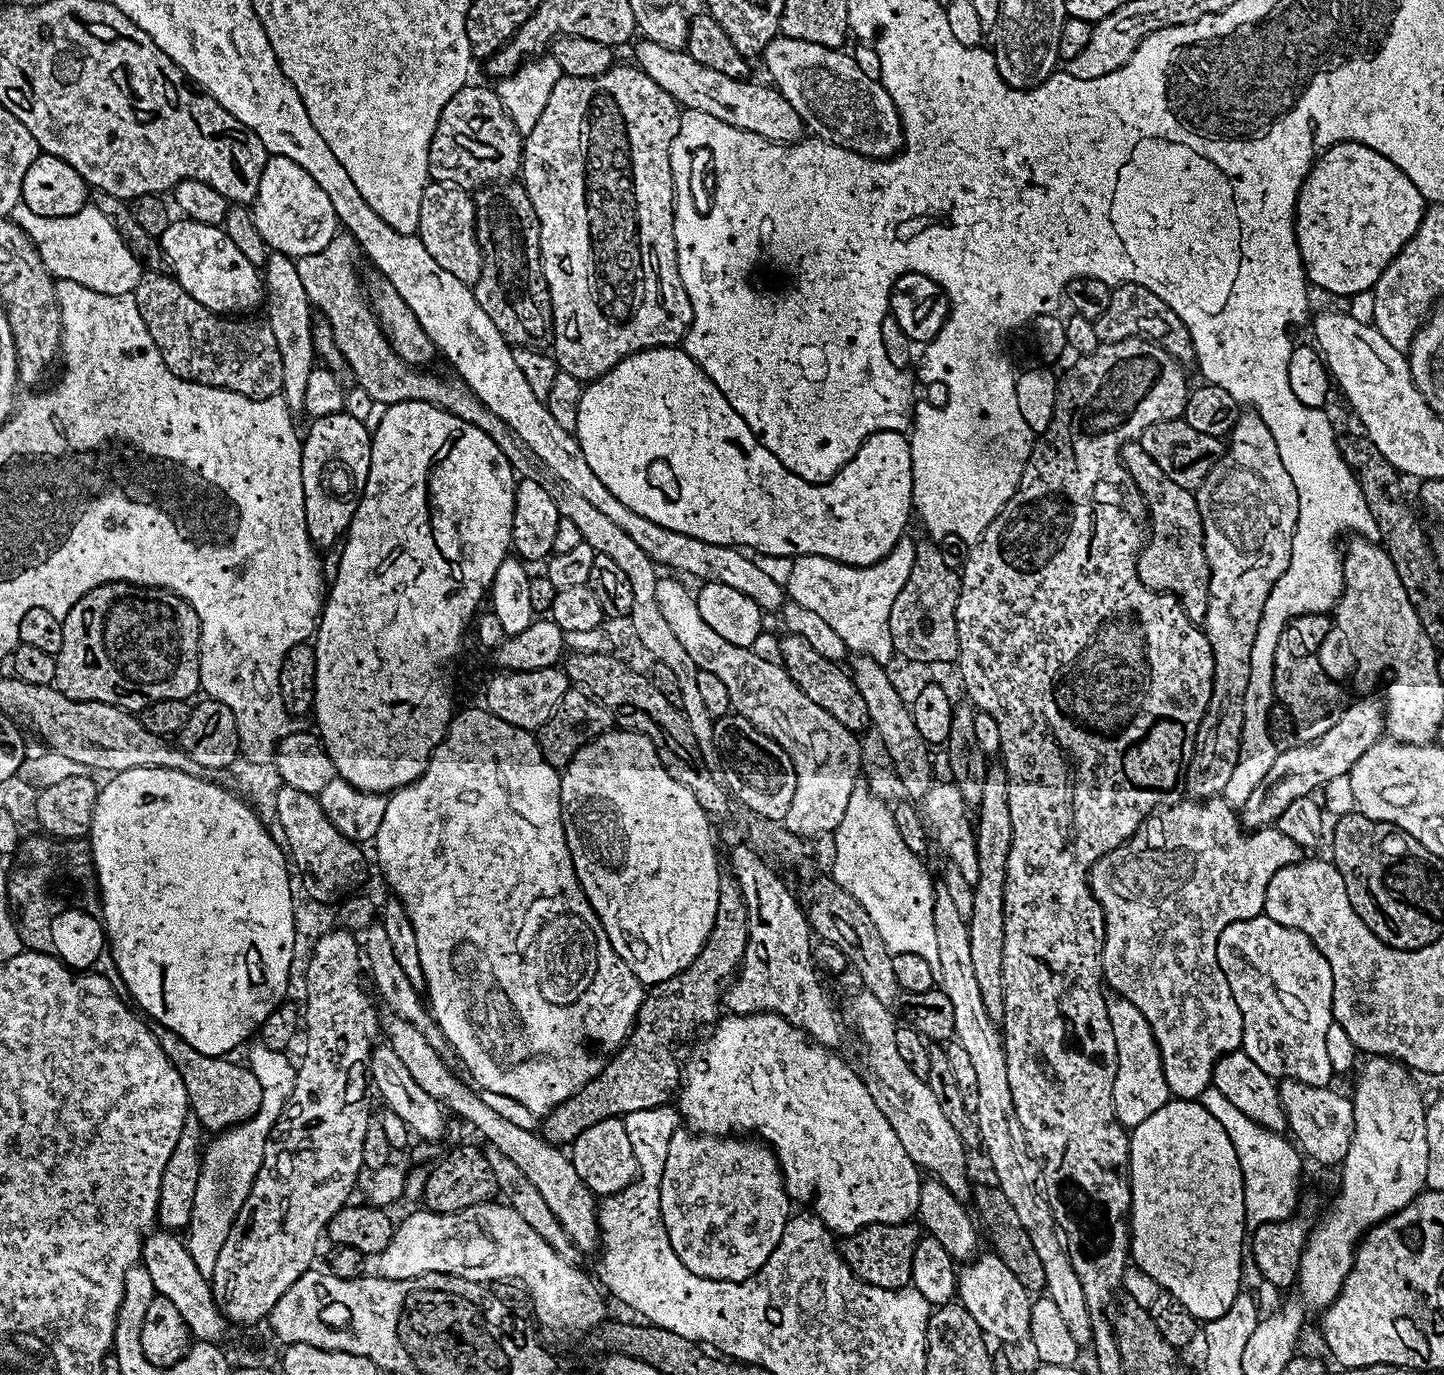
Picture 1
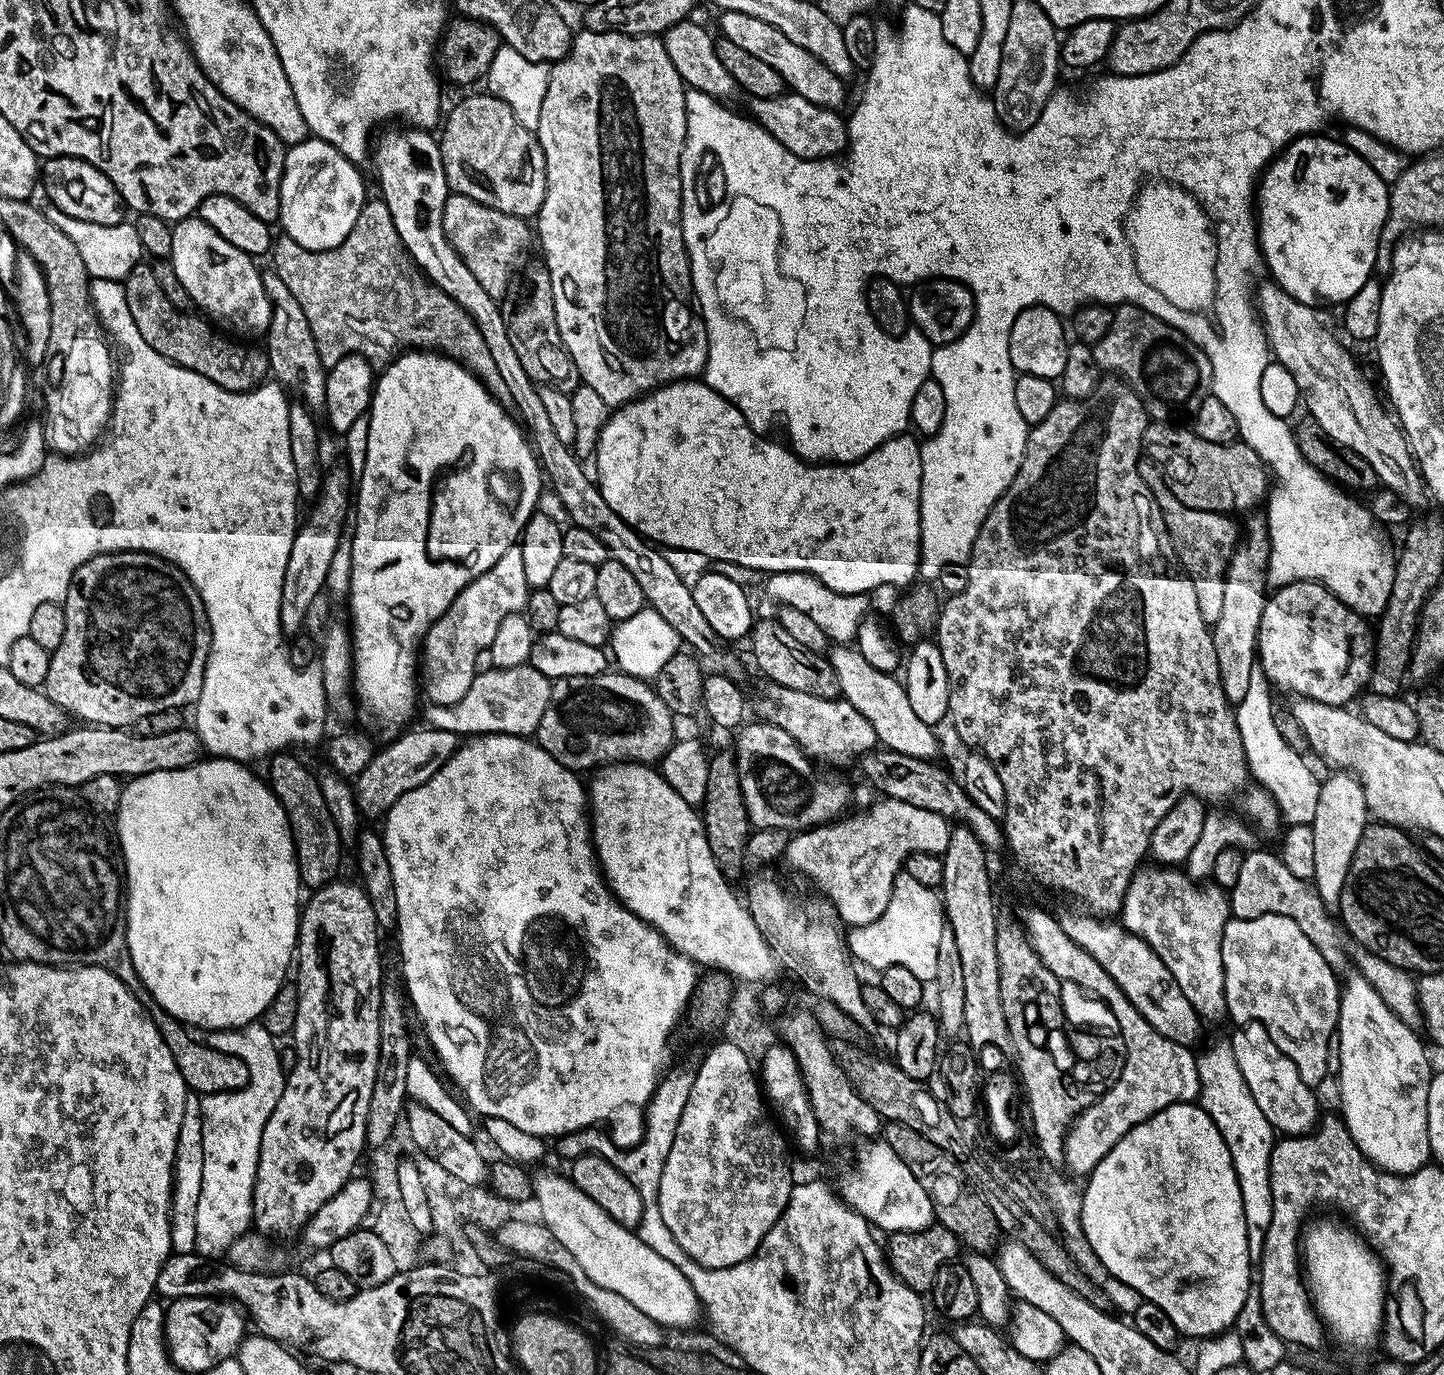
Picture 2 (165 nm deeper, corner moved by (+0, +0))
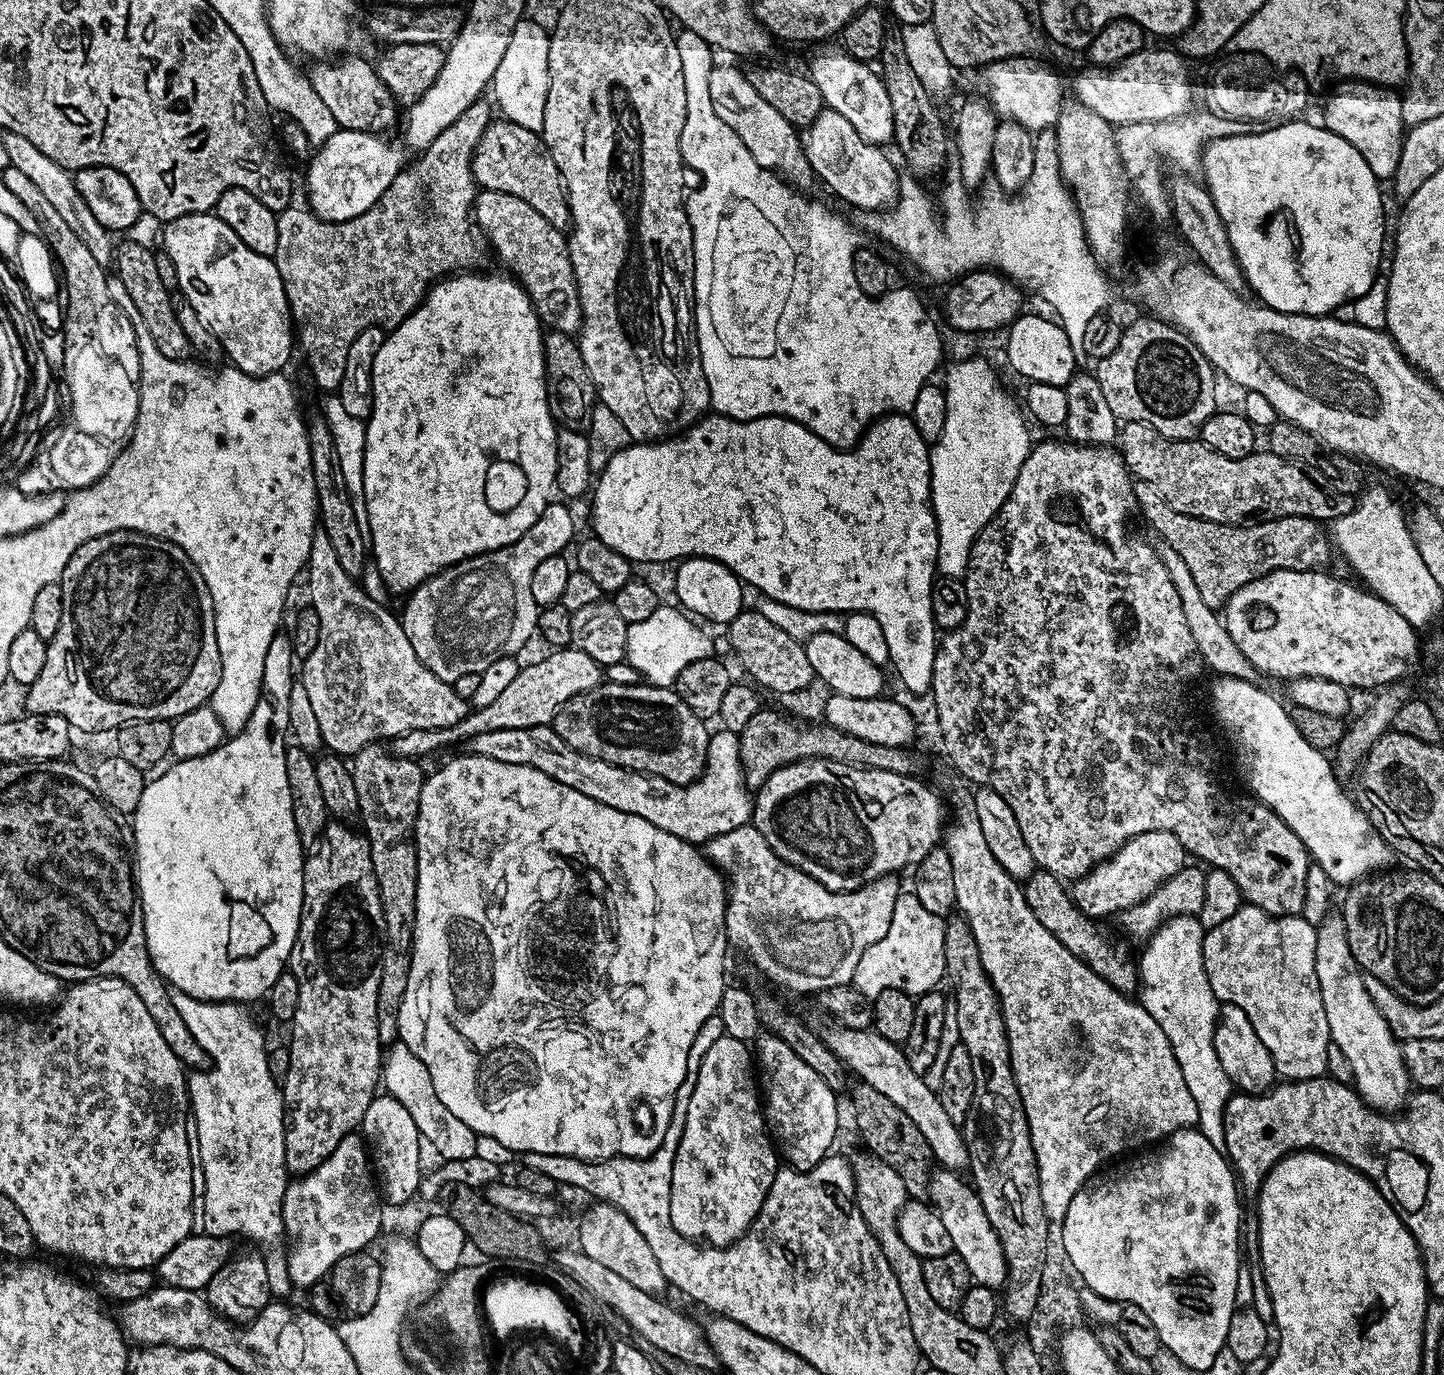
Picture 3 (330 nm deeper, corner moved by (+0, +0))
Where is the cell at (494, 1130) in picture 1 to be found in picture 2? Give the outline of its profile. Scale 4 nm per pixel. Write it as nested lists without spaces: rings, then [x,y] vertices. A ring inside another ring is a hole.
[[[537,1171],[532,1178],[532,1195],[542,1206],[543,1224],[566,1250],[570,1250],[570,1254],[574,1254],[574,1262],[586,1270],[590,1282],[598,1282],[602,1290],[622,1294],[626,1302],[634,1302],[646,1318],[654,1318],[654,1322],[665,1329],[692,1328],[702,1320],[701,1302],[686,1274],[682,1274],[674,1262],[666,1262],[662,1254],[650,1250],[633,1229],[610,1218],[606,1210],[578,1190],[567,1175]]]

